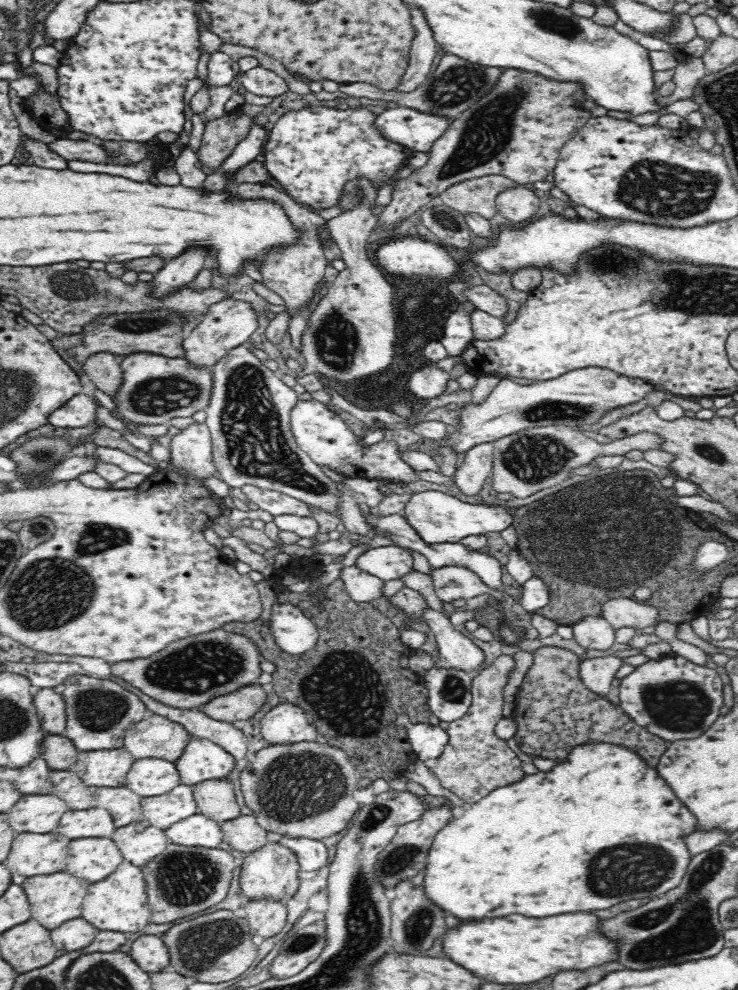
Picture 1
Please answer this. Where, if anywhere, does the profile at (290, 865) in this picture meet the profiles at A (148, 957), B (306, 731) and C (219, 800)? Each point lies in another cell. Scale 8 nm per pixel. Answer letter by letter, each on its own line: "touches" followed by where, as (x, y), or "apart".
A: apart
B: apart
C: apart

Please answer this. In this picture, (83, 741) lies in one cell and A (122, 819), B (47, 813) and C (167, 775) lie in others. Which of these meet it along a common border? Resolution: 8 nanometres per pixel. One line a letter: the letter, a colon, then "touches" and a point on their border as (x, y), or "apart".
A: apart
B: apart
C: apart

